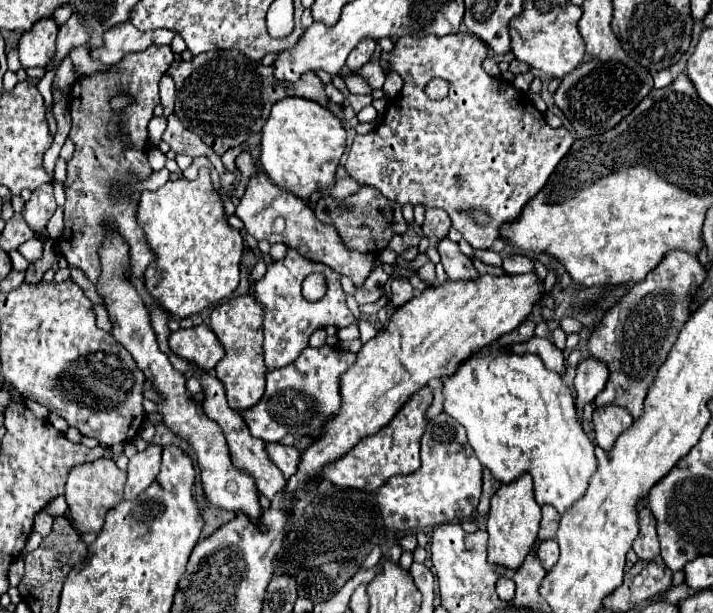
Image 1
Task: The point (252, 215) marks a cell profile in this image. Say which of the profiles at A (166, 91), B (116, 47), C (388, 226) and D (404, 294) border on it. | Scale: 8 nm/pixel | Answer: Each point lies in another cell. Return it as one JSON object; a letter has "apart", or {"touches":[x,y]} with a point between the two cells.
{"A":"apart","B":"apart","C":{"touches":[338,234]},"D":"apart"}

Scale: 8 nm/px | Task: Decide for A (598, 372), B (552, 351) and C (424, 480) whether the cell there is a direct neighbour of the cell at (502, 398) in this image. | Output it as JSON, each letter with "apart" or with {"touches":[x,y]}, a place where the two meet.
{"A":{"touches":[576,411]},"B":{"touches":[543,362]},"C":{"touches":[466,436]}}

